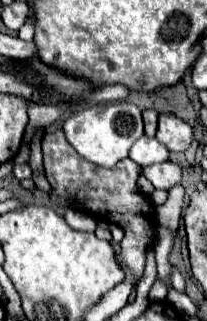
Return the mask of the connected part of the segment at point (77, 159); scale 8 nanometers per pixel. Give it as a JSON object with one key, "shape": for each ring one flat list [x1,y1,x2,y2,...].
{"shape":[[55,131,51,135,43,135,43,167,47,173,47,181,51,183,51,201,59,205,67,201,69,207,75,211,87,213,91,217,101,217,101,221,115,223,123,229,125,237,121,247,127,249,123,253,123,265,131,271,135,279,141,279,145,267,145,255,157,237,157,219,155,219,155,205,149,197,145,197,139,187,139,167,131,159,119,161,113,169,103,169,85,161,77,151,67,143,63,131]]}

